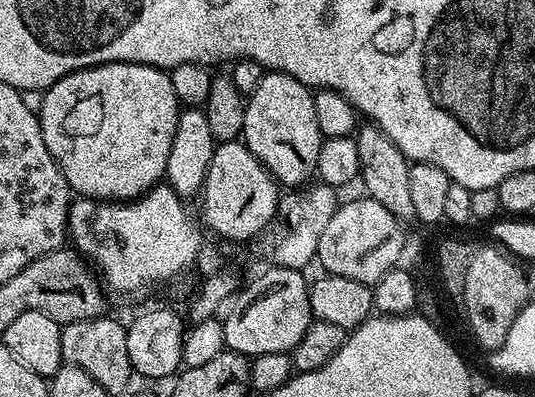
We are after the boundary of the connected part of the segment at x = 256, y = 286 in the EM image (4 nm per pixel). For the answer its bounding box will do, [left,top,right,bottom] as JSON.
[222,267,312,358]

